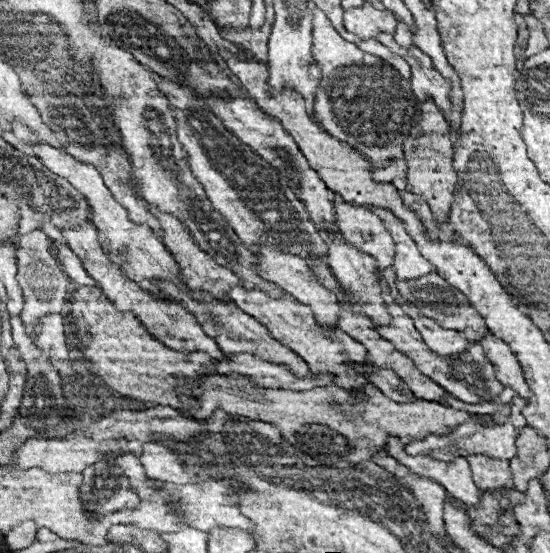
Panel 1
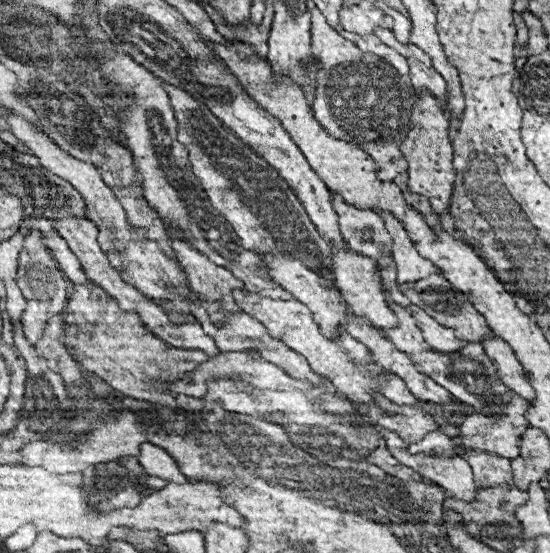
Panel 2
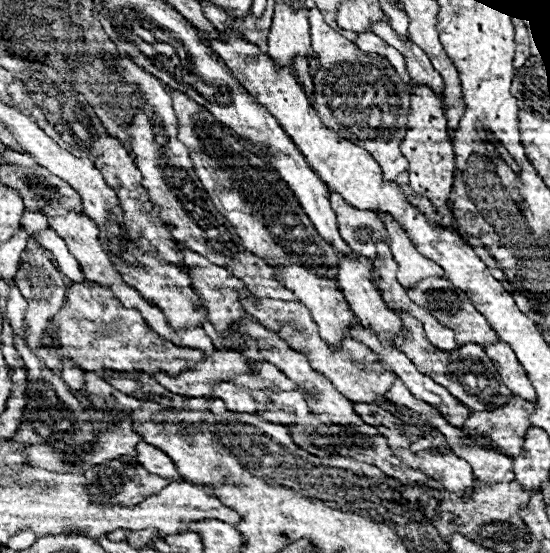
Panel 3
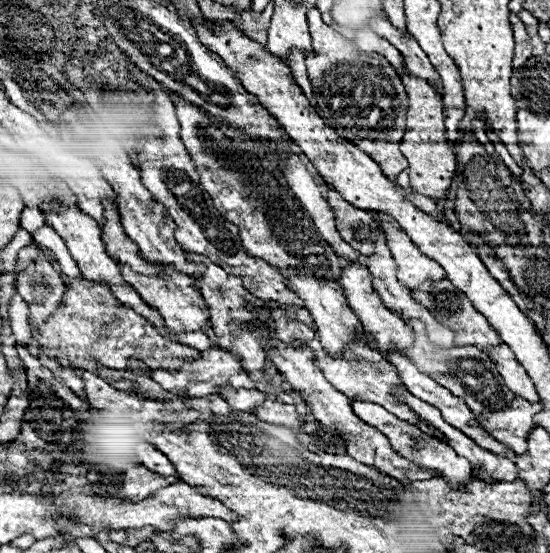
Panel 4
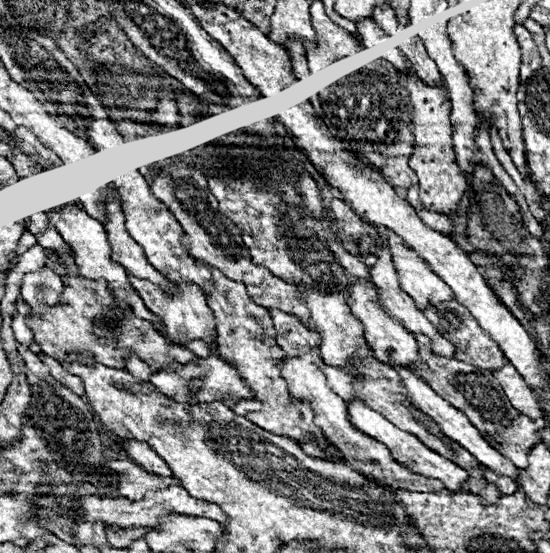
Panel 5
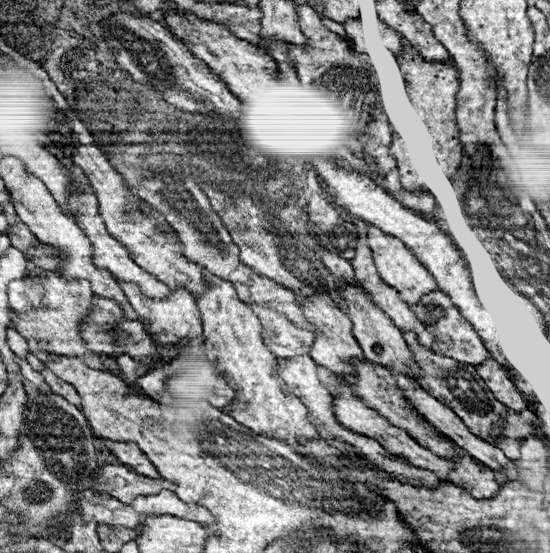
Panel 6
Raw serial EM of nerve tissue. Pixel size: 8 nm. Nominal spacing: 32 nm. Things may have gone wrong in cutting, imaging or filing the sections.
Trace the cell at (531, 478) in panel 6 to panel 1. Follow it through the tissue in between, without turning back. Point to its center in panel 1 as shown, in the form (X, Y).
(532, 458)

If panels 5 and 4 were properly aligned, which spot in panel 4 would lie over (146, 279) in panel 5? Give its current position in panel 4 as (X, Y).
(142, 275)

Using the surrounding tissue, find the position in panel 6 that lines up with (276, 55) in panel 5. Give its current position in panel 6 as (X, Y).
(265, 67)

